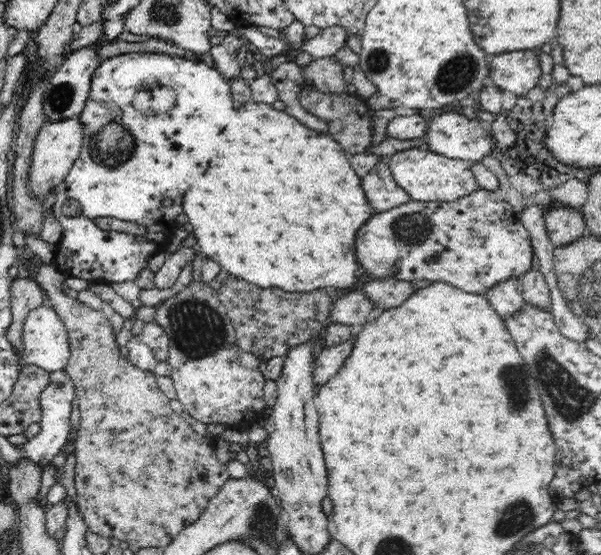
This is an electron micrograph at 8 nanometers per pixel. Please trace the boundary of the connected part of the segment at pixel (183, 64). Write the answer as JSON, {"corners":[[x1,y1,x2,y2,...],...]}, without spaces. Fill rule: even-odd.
{"corners":[[127,53,122,55,117,55,111,58,104,60,103,64,96,70,92,76,92,86,88,100,86,101,85,107,82,109,82,112,79,114,80,121,84,126,84,135,86,141,83,143,82,150,80,152,80,158,72,164,70,172,66,175,66,178,63,180,61,186,57,188,57,199,56,203,53,206,53,214,55,218,59,220,62,226,61,239,56,244,56,258,55,265,58,267,58,270,62,272,67,277,76,277,83,278,87,280,90,284,92,282,122,282,125,280,133,280,138,276,139,272,147,268,148,259,152,258,154,254,160,251,165,251,166,247,170,245,170,238,173,236,173,231,176,228,176,223,174,219,178,214,183,213,183,208,181,202,183,201,183,194,186,188,186,182,190,182,188,178,192,178,192,174,202,174,202,166,206,168,208,162,210,162,210,150,220,146,220,138,218,134,214,132,222,132,230,122,232,122,232,113,235,109,237,103,235,102,234,94,231,92,231,86,229,81,226,80,224,75,220,74,213,66,202,61,192,61,182,58,170,57,163,53],[150,84,151,86,167,86,174,95,174,108,168,109,160,114,154,113,144,113,134,105,134,96,138,94,138,90,144,90,146,86],[163,198,170,198,172,200,172,205,164,207,161,203],[66,200,76,200,80,204,80,214,78,216,66,216,62,213,62,206],[96,218,118,218,118,220,128,220,128,222,136,222,142,224,146,227,146,233,142,236,126,235,125,233,118,233,115,231,104,231,98,227,98,224,94,220]]}

